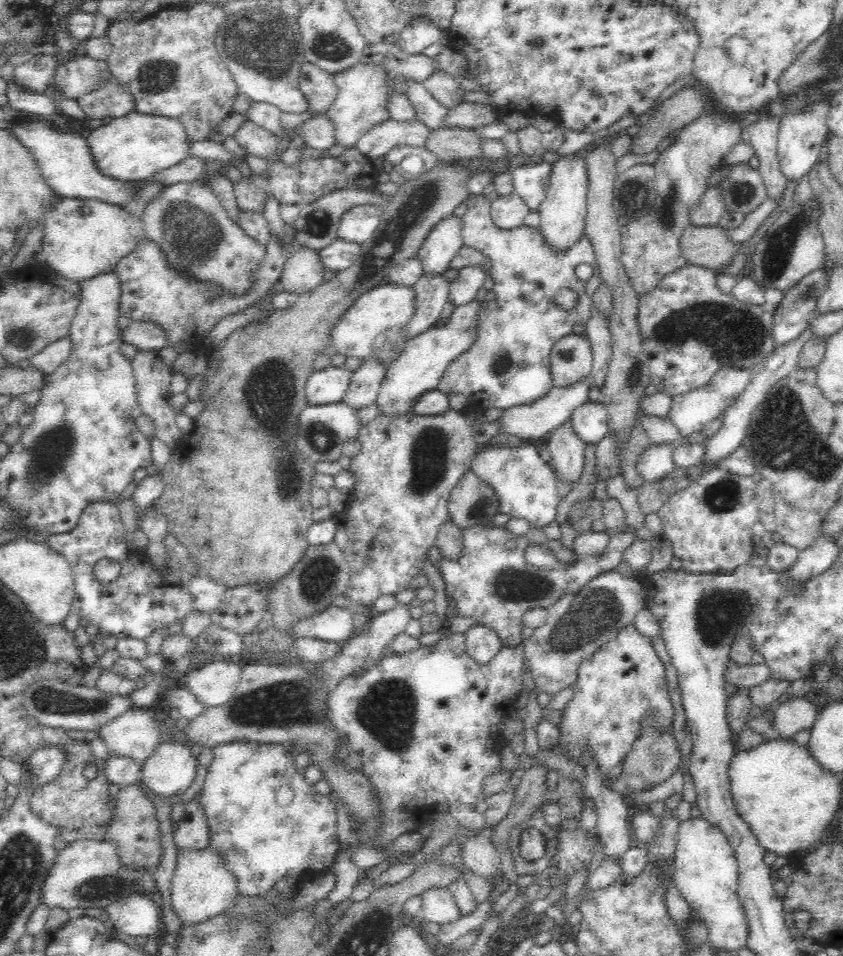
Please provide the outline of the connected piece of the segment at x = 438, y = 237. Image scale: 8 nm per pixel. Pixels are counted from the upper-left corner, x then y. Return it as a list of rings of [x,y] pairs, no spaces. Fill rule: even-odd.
[[[450,214],[426,236],[415,254],[424,276],[442,276],[448,269],[457,248],[463,245],[461,220]]]

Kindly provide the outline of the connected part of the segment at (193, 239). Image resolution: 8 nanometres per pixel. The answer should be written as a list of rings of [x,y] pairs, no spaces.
[[[204,181],[165,186],[140,215],[143,233],[157,244],[167,266],[177,274],[230,296],[244,296],[256,286],[256,272],[266,258],[267,244],[256,241],[234,222]]]

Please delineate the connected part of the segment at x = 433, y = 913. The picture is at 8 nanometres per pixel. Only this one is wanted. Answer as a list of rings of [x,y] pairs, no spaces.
[[[442,885],[424,889],[421,896],[421,919],[438,926],[454,923],[461,914],[453,894]]]

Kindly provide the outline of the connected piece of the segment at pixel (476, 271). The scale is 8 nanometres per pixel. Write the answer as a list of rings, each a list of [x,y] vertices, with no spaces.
[[[480,264],[466,265],[458,272],[458,276],[449,283],[448,299],[454,306],[464,304],[473,299],[482,288],[488,274]]]

